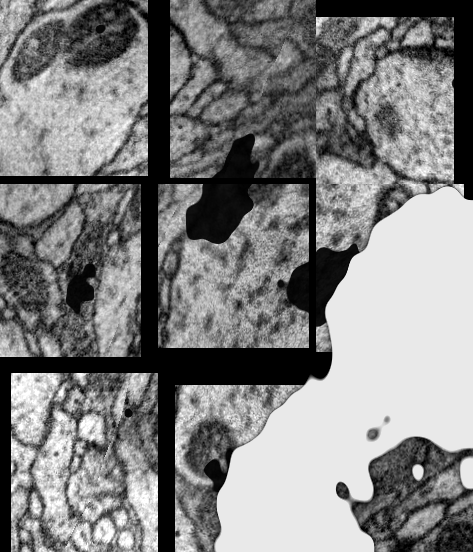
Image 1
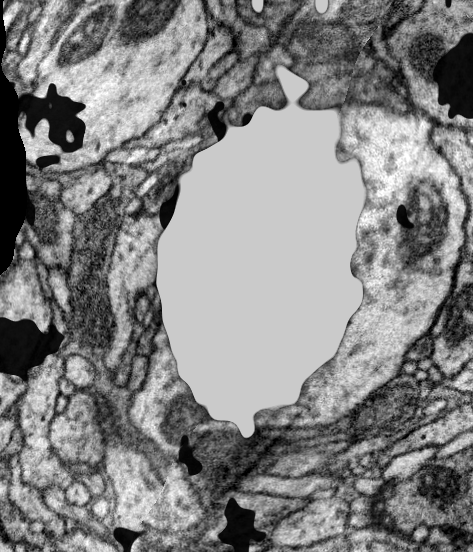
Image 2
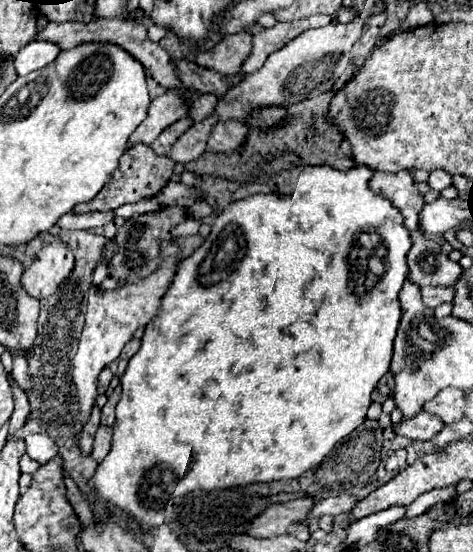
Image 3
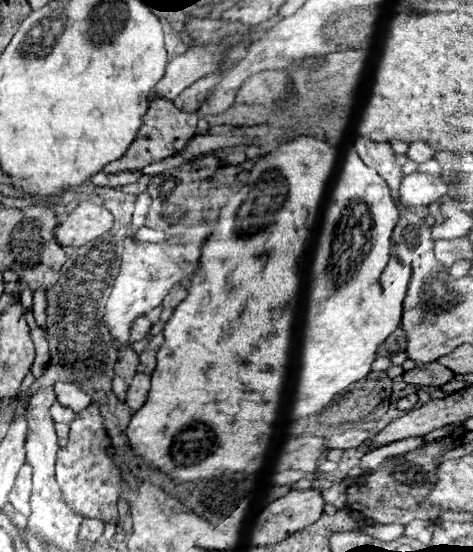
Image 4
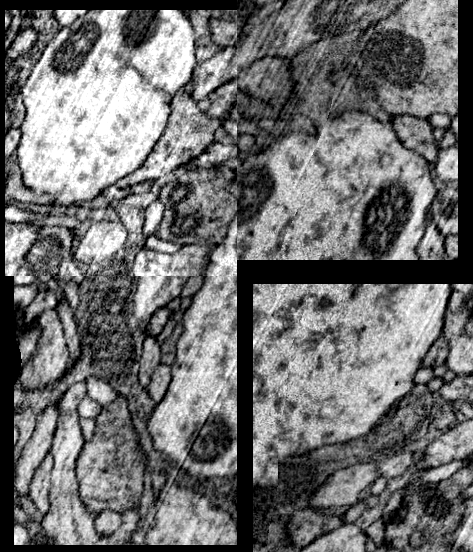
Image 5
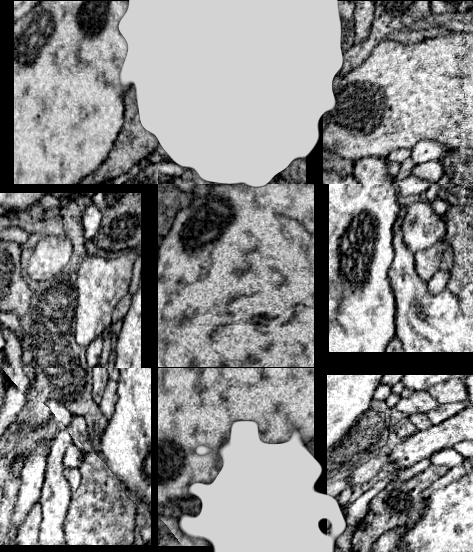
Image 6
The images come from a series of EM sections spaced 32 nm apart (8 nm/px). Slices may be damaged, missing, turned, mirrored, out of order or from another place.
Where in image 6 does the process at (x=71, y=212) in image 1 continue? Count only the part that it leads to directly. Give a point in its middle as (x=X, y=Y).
(x=51, y=256)

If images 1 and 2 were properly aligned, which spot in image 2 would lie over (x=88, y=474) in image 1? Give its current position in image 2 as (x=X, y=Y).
(x=74, y=417)

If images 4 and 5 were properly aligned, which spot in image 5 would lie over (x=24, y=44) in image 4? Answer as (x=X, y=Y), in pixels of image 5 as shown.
(x=52, y=61)

